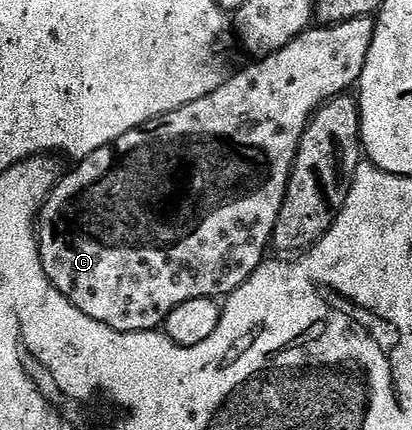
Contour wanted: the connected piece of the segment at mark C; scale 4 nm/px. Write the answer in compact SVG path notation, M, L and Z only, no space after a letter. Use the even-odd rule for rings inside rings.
M365 17L307 29L301 35L297 35L288 45L284 45L284 49L263 54L259 58L262 59L259 63L254 63L251 67L236 72L235 75L233 72L216 90L124 133L116 141L96 149L96 153L81 160L75 166L78 167L75 171L67 170L50 190L41 211L36 216L38 256L47 281L61 295L68 297L70 304L76 309L80 309L80 313L84 313L88 317L92 317L92 321L100 321L120 333L153 331L161 328L166 322L168 313L172 313L172 309L176 309L176 305L184 305L184 301L214 299L231 295L267 258L266 247L268 251L272 243L276 217L280 213L280 205L284 201L286 182L290 179L290 170L294 164L294 157L298 152L300 137L306 128L306 123L323 103L334 99L337 95L349 92L357 84L364 69L364 61L368 57L368 49L374 40L374 24L373 18Z

